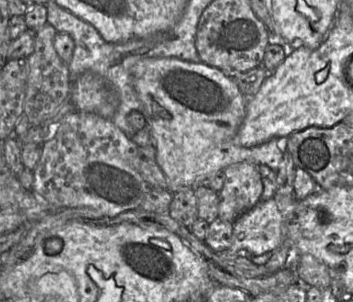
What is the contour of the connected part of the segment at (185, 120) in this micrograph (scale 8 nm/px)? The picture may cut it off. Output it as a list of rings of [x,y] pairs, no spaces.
[[[174,57],[145,58],[134,66],[134,89],[150,126],[157,163],[166,177],[167,190],[172,194],[207,183],[218,171],[224,171],[228,166],[241,161],[266,165],[277,172],[286,150],[287,138],[273,138],[253,147],[237,144],[237,132],[246,115],[248,97],[220,69],[202,62],[189,62]]]

